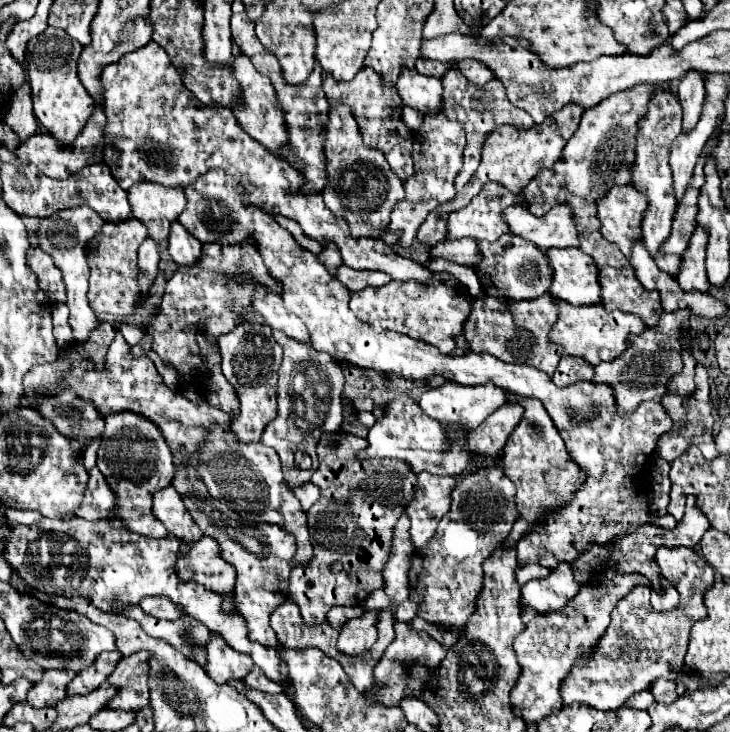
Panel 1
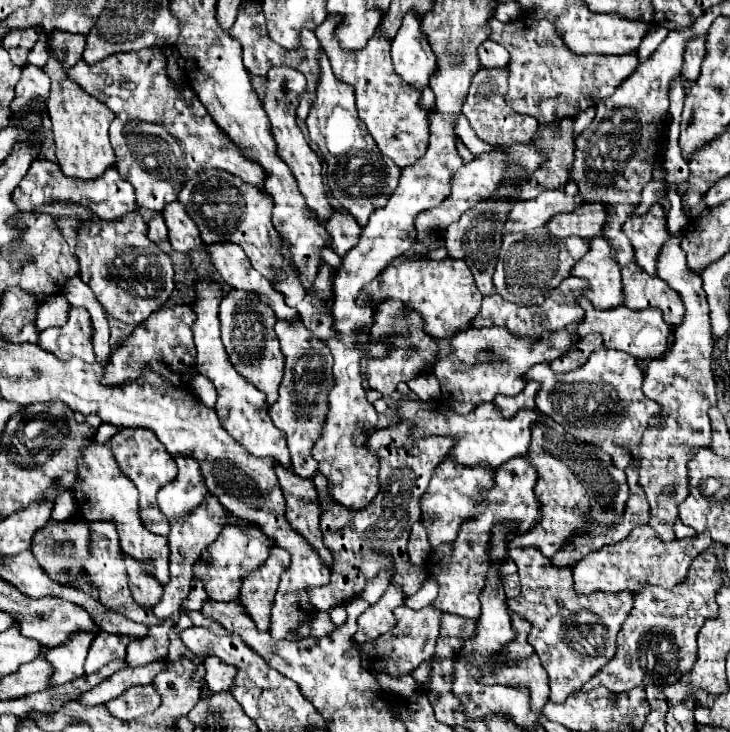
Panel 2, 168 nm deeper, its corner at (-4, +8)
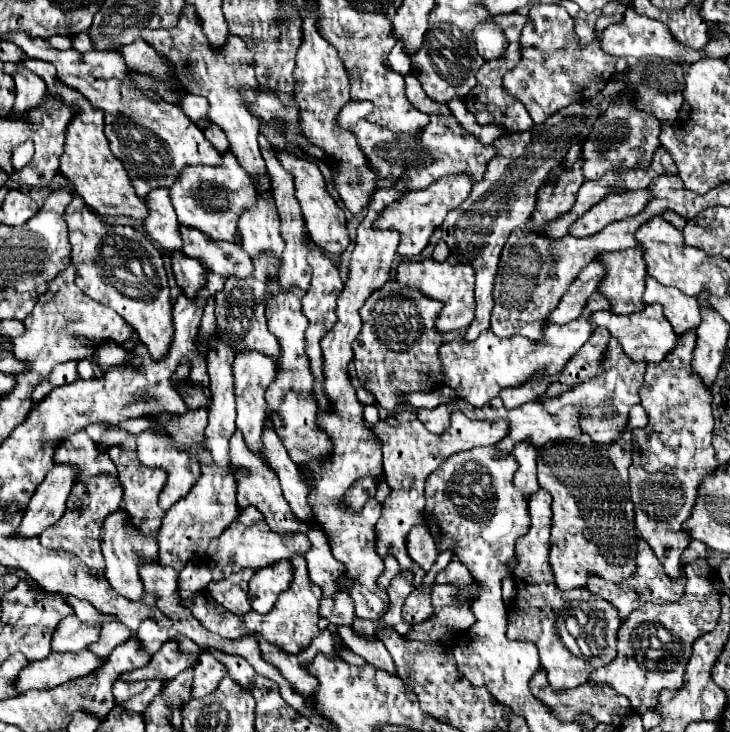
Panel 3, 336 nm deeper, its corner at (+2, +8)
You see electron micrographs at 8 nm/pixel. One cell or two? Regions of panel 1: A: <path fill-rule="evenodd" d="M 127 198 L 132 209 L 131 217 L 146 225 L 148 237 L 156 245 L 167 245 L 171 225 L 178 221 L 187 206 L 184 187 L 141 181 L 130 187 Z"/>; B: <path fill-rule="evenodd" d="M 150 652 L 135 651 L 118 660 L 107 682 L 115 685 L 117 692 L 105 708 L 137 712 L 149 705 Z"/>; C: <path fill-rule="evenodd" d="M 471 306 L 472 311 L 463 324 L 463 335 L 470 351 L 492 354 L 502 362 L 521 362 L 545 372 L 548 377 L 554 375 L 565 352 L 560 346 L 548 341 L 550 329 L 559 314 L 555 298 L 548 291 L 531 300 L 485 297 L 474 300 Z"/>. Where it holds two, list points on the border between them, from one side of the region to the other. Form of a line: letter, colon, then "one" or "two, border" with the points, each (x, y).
A: one
B: one
C: one

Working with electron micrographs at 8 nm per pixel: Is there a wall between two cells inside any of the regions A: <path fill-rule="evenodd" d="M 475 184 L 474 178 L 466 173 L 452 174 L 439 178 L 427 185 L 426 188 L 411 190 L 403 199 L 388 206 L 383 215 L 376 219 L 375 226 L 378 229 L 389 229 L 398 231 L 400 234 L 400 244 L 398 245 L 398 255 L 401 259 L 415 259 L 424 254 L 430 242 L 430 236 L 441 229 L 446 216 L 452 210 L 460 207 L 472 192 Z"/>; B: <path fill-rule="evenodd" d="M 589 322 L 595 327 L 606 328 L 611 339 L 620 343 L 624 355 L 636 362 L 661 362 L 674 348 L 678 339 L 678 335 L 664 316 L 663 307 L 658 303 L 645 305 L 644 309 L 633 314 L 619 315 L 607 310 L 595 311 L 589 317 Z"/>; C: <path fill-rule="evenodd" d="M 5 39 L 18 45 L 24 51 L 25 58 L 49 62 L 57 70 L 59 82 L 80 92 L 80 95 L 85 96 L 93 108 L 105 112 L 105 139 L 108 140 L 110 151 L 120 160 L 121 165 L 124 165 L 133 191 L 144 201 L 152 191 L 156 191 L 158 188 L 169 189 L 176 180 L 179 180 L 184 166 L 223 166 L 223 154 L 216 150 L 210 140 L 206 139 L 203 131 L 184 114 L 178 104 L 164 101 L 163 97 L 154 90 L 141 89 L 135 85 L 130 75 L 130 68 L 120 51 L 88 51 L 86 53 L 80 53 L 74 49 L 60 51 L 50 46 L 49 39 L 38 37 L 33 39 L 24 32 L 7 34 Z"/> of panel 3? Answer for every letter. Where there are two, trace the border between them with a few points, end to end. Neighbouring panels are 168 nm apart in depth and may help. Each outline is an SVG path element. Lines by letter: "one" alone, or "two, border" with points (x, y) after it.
A: one
B: one
C: one

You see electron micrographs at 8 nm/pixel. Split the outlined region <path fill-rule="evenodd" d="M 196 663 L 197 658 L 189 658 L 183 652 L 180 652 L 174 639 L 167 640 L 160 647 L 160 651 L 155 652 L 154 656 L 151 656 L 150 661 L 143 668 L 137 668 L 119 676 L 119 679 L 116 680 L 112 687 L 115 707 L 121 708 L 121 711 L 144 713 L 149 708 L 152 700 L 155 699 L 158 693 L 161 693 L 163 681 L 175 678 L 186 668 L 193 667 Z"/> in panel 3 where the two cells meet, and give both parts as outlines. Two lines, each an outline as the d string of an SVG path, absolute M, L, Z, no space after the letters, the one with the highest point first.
M174 639L167 640L160 647L160 651L151 656L148 664L143 668L137 668L119 676L119 680L124 682L143 681L143 680L170 680L175 678L188 667L196 665L197 658L189 658L180 652Z
M118 679L112 687L115 707L121 708L121 711L144 713L161 693L162 685L163 680L124 682Z

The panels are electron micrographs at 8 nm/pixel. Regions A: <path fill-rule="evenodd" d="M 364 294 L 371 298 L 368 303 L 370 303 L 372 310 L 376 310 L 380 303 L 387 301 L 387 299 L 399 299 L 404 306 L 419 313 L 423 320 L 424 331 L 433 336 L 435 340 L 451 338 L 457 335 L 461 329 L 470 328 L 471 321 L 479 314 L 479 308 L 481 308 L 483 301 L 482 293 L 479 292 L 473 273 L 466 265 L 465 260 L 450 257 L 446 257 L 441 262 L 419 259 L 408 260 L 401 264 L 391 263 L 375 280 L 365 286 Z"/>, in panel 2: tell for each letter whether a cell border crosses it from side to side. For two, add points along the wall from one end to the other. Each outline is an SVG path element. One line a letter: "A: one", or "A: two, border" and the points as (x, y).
A: one

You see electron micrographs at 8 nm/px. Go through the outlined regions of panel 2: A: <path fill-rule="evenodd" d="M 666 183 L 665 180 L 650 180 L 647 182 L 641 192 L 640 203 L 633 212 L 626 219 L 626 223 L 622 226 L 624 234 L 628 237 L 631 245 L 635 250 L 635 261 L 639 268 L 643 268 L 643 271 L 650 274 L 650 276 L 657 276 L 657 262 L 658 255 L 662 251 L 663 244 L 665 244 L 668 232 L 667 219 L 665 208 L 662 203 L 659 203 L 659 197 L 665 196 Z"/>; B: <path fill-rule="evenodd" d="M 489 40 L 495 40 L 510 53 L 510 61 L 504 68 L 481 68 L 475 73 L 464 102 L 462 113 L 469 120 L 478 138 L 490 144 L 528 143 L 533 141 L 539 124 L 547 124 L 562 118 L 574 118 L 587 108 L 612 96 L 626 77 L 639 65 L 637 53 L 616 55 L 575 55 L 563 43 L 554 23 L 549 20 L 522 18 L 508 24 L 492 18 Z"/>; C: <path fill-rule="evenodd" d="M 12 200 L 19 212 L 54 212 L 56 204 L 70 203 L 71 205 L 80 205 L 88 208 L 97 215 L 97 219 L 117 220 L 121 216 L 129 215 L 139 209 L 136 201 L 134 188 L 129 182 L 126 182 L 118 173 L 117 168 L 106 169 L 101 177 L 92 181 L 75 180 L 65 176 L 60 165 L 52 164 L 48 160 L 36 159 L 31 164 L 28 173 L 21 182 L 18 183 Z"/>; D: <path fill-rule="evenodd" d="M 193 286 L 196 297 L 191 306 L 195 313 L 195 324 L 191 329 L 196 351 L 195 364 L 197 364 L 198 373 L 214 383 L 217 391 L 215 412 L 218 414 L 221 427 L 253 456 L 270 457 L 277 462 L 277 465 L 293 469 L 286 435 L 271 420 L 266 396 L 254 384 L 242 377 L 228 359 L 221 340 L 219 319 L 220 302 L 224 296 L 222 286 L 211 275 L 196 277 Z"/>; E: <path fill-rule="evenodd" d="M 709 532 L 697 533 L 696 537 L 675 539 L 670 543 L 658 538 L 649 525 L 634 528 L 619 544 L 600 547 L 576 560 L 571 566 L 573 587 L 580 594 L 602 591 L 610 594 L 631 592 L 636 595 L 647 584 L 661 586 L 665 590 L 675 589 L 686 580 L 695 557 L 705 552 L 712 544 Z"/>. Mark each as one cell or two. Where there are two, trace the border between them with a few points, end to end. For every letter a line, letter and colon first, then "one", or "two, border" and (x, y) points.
A: two, border (657, 202), (644, 214), (629, 217)
B: two, border (507, 66), (509, 89), (504, 96), (505, 101), (516, 111), (531, 115), (539, 123)
C: one
D: one
E: one

